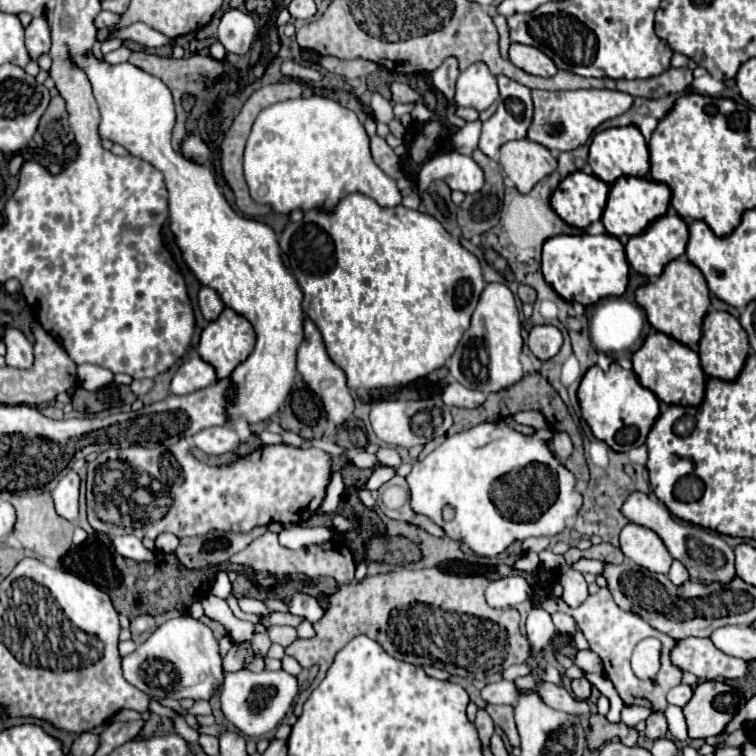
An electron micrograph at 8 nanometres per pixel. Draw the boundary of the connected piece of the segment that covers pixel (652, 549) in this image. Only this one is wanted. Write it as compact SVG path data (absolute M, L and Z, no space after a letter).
M627 523L623 527L621 551L625 553L625 557L635 561L637 565L643 565L655 573L667 573L673 561L661 537L655 531L635 523Z

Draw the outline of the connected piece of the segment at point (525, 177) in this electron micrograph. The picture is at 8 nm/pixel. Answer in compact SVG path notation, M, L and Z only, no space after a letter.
M517 139L501 145L499 165L519 193L529 193L535 183L557 169L557 159L547 147L541 147L531 139Z

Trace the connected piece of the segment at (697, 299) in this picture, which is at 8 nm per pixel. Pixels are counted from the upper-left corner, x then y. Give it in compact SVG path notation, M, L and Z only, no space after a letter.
M677 257L669 261L663 269L663 273L645 285L641 285L635 291L635 301L639 307L643 307L647 321L661 333L681 341L683 345L695 347L701 339L701 323L709 309L709 289L707 283L697 267L689 263L685 257Z

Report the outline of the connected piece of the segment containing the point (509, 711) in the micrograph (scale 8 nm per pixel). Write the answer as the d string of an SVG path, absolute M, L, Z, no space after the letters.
M487 705L485 709L487 709L487 713L491 715L493 723L495 723L499 729L503 729L503 733L505 733L507 739L509 739L509 743L511 743L513 747L517 747L517 745L519 745L519 735L517 735L517 727L515 727L515 723L513 723L513 707L511 707L511 705Z

